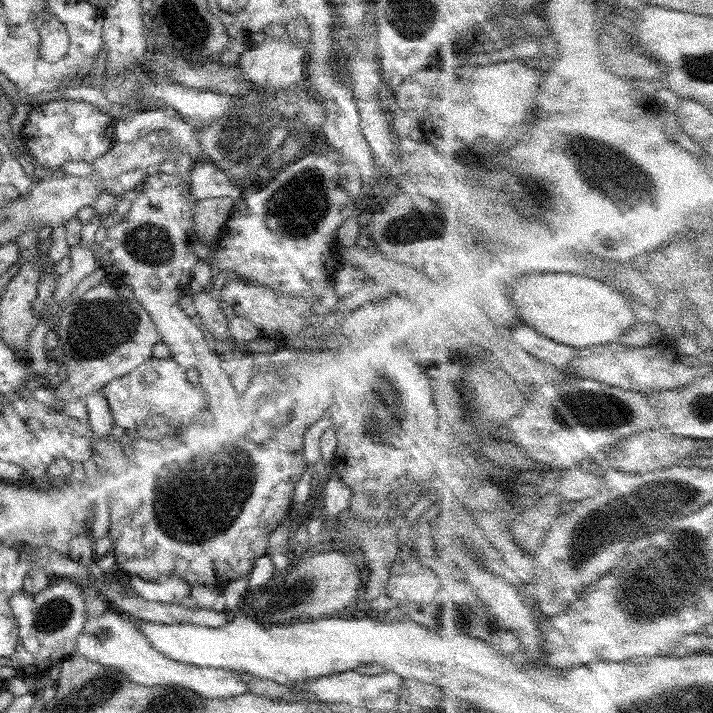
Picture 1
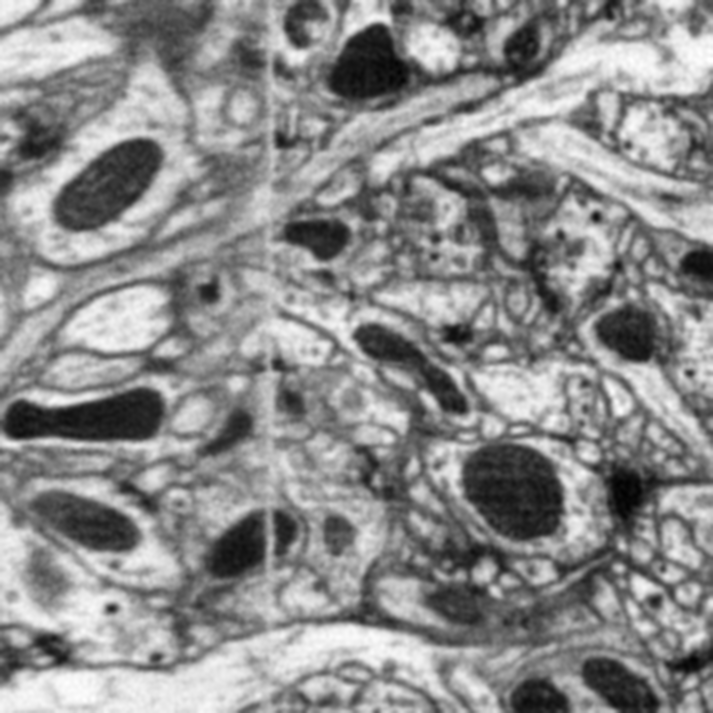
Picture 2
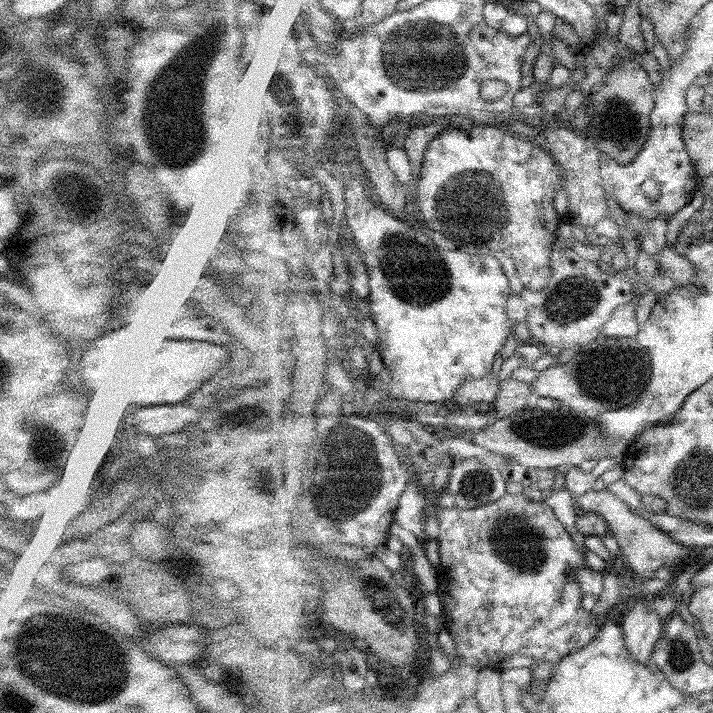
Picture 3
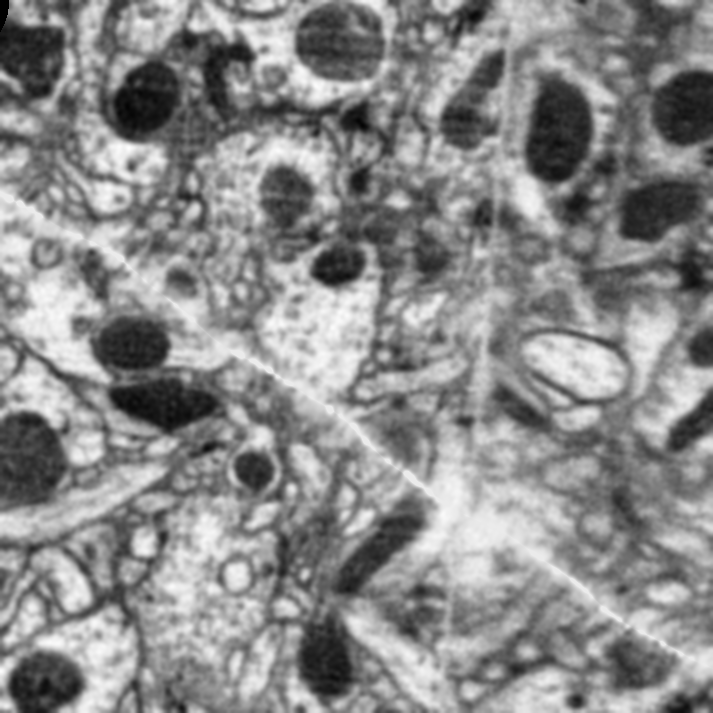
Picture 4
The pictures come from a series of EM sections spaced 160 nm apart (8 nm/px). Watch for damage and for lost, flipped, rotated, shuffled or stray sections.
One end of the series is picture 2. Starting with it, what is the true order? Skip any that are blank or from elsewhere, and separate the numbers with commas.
2, 1, 3, 4

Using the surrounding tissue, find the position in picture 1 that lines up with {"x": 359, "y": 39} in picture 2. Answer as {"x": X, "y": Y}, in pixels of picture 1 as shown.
{"x": 357, "y": 32}

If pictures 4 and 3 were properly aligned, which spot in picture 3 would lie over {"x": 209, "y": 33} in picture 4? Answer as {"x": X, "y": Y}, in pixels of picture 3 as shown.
{"x": 560, "y": 53}

